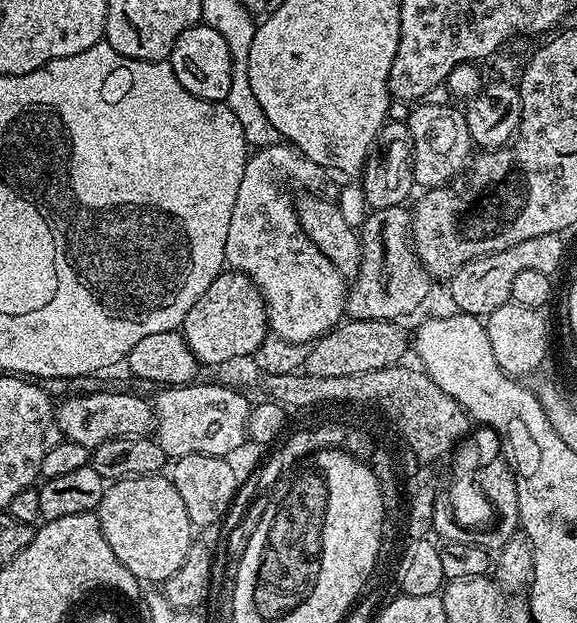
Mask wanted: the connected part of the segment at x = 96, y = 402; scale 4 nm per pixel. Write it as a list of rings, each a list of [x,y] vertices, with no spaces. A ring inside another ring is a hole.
[[[84,393],[56,405],[56,421],[67,440],[82,443],[91,451],[115,437],[139,437],[154,429],[154,405],[132,393]]]

